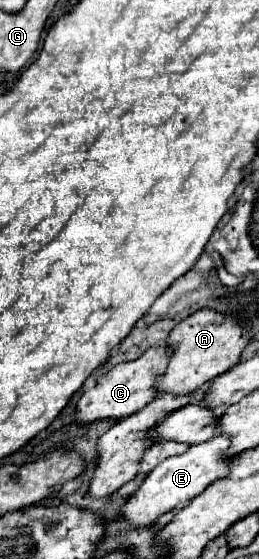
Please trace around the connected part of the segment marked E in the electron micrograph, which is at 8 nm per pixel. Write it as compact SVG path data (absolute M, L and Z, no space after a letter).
M215 435L213 439L191 445L185 453L167 459L159 467L155 467L149 477L139 485L135 495L125 503L125 521L127 523L149 523L177 507L187 505L193 497L205 491L217 479L223 479L229 473L229 465L235 455L227 453L231 447L231 439L227 435Z

